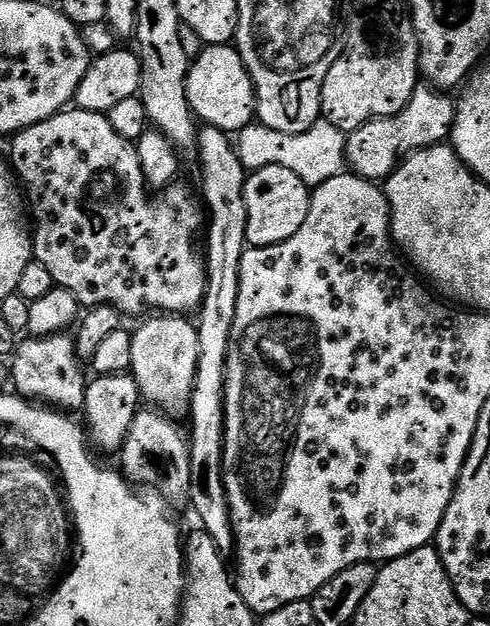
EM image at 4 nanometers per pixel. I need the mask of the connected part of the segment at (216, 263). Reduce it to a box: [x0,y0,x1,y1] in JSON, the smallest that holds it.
[186,125,248,555]

